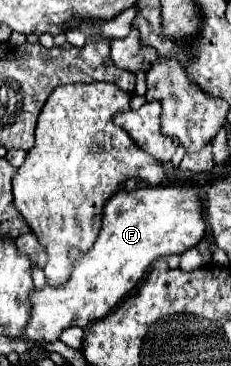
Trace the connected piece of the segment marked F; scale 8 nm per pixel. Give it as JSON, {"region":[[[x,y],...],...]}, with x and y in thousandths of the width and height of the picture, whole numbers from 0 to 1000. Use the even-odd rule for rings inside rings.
{"region":[[[719,503],[589,514],[571,530],[485,530],[442,568],[442,628],[407,672],[372,694],[346,694],[329,678],[303,683],[303,705],[320,710],[303,765],[260,787],[190,781],[139,803],[139,869],[95,907],[95,929],[234,934],[277,896],[372,896],[398,880],[424,880],[580,792],[658,716],[710,699],[797,694],[840,678],[883,639],[892,607],[874,590],[874,546],[831,508]]]}

